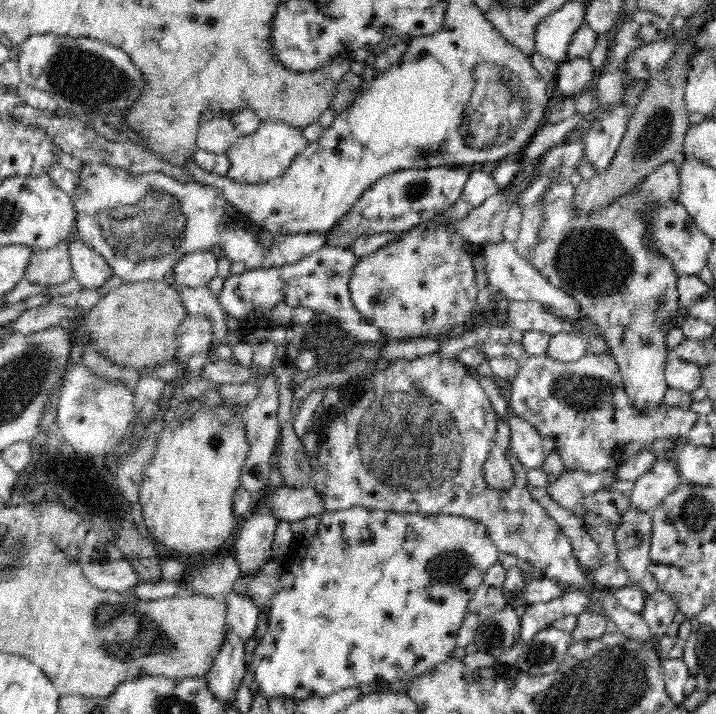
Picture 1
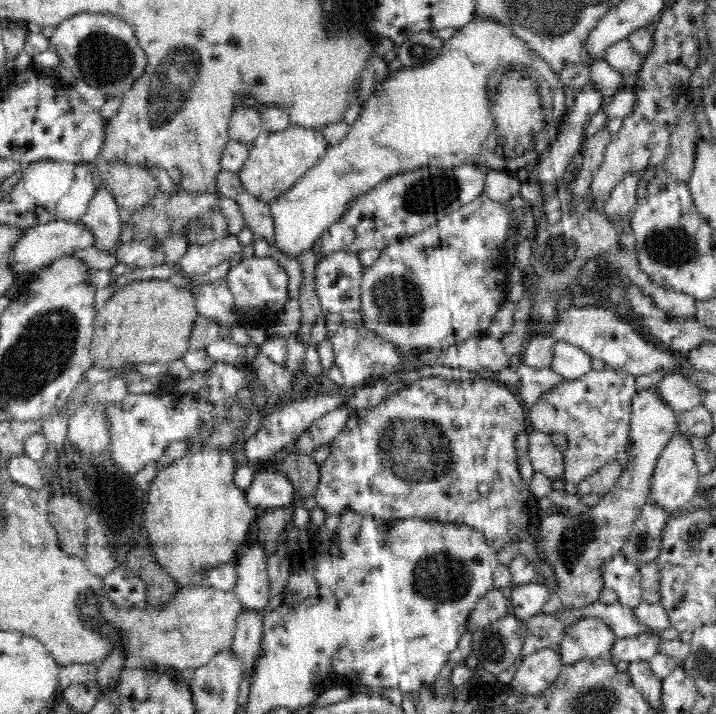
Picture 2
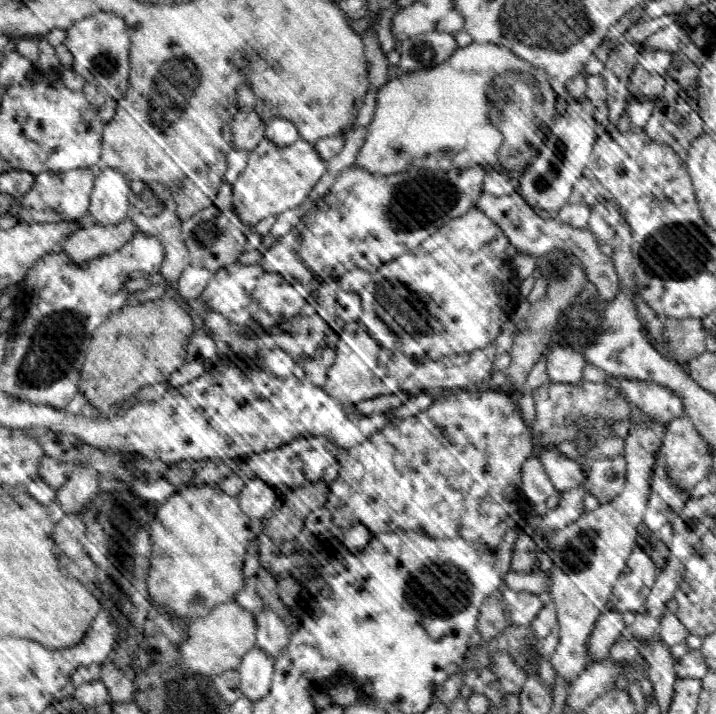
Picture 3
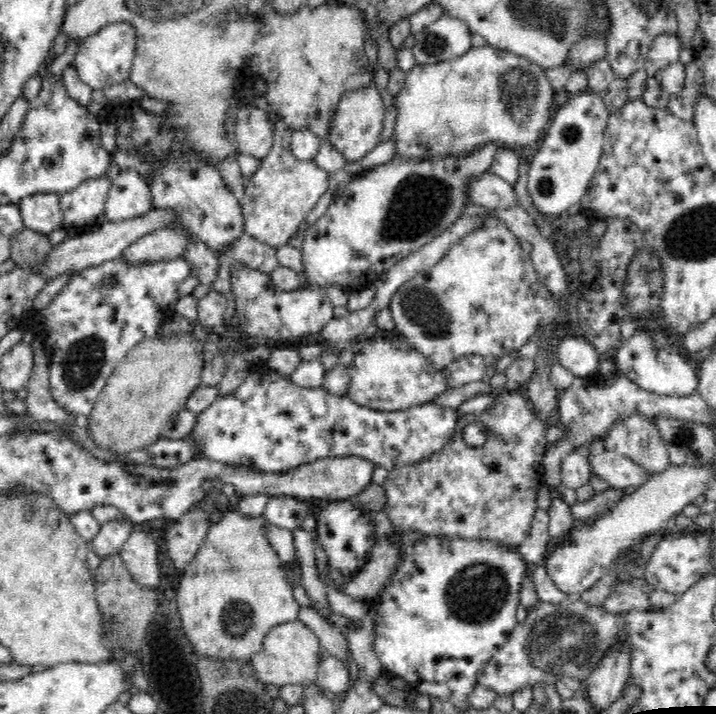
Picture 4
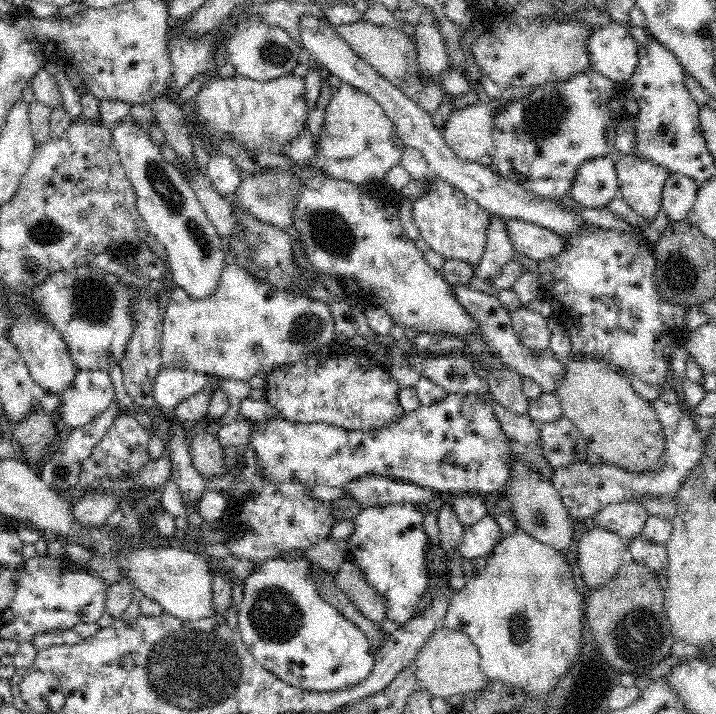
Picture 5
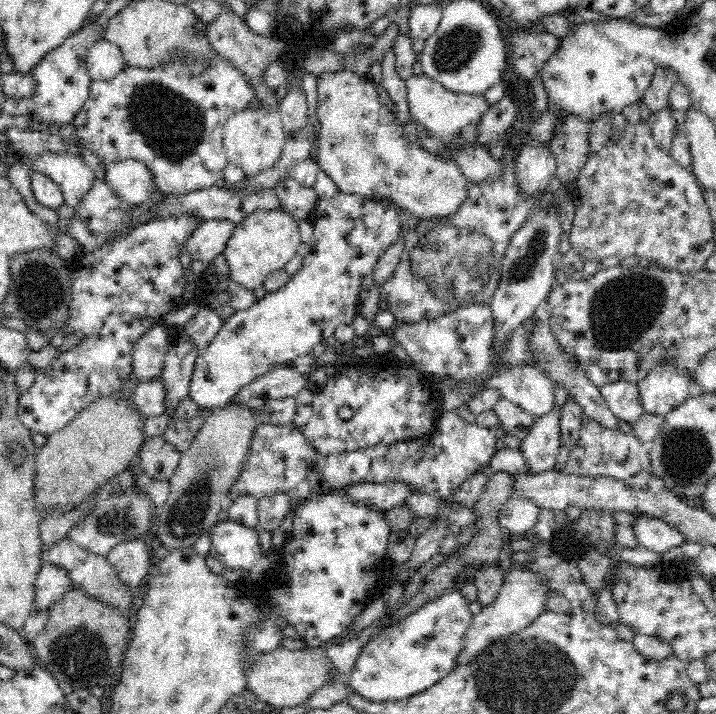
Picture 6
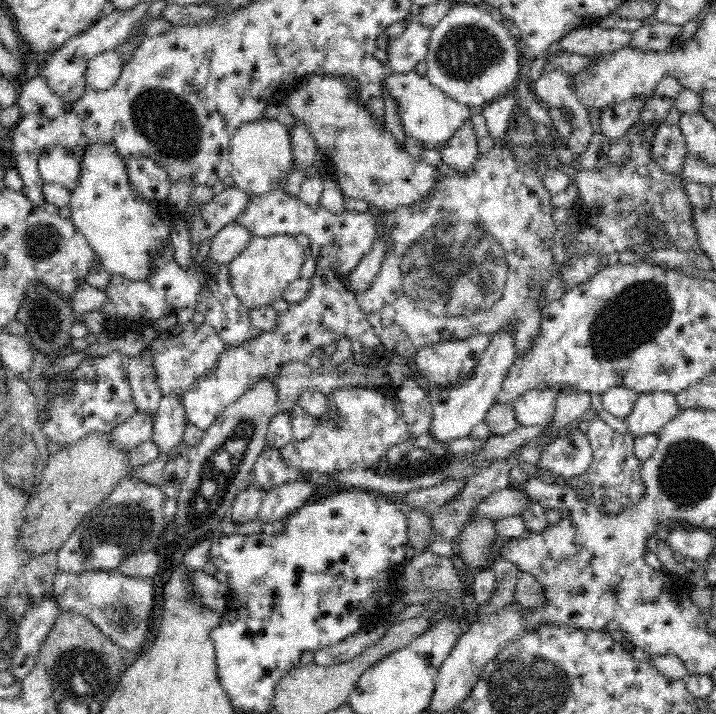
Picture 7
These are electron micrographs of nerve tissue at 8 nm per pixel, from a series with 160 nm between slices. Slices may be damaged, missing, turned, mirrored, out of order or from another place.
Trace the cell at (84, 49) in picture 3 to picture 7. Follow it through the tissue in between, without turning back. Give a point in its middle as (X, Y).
(104, 71)

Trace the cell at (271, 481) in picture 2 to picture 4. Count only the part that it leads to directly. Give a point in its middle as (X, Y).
(287, 511)

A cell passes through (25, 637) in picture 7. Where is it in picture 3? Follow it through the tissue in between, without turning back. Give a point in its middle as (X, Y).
(81, 487)

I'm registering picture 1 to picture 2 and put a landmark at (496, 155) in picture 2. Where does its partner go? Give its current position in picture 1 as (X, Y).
(475, 158)

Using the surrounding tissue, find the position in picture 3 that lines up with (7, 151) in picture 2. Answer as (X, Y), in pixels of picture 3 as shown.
(7, 151)

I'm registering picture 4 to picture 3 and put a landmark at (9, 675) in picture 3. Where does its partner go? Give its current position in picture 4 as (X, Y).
(54, 692)

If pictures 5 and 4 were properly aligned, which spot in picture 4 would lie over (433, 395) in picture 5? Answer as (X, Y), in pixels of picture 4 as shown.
(308, 395)

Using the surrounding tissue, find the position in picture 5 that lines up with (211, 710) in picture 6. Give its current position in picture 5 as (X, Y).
(504, 710)

